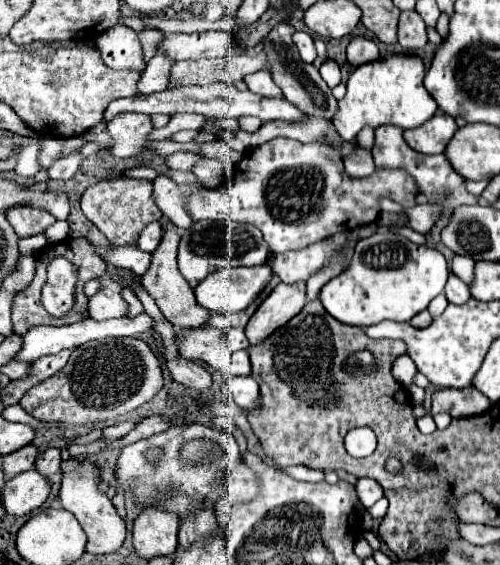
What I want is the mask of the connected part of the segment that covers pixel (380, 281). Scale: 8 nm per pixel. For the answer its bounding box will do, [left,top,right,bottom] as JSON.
[319,232,447,328]

